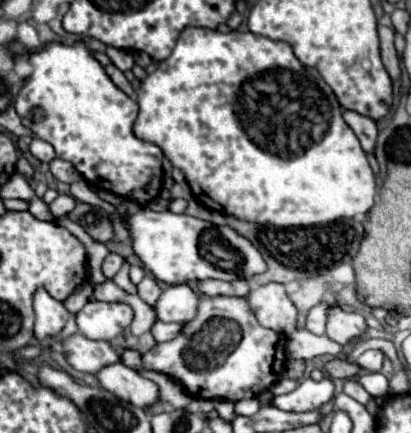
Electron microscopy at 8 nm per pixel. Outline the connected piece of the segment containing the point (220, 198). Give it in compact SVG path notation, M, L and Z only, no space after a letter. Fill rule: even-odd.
M187 27L181 31L177 45L171 53L169 59L161 61L157 71L151 73L145 81L141 81L141 87L137 91L137 103L139 103L139 117L135 121L135 135L143 141L157 143L165 157L183 171L195 199L203 203L205 207L233 215L241 221L249 223L259 223L259 225L273 225L273 227L310 227L315 225L325 225L343 217L355 217L367 213L373 203L375 203L375 175L373 169L367 161L367 153L361 151L361 143L357 135L353 135L353 129L343 121L341 117L341 105L331 91L331 87L323 81L317 69L305 67L299 63L285 41L273 41L255 33L241 33L241 31L231 31L231 33L219 33L219 31L209 31L209 29L199 29L199 27Z

